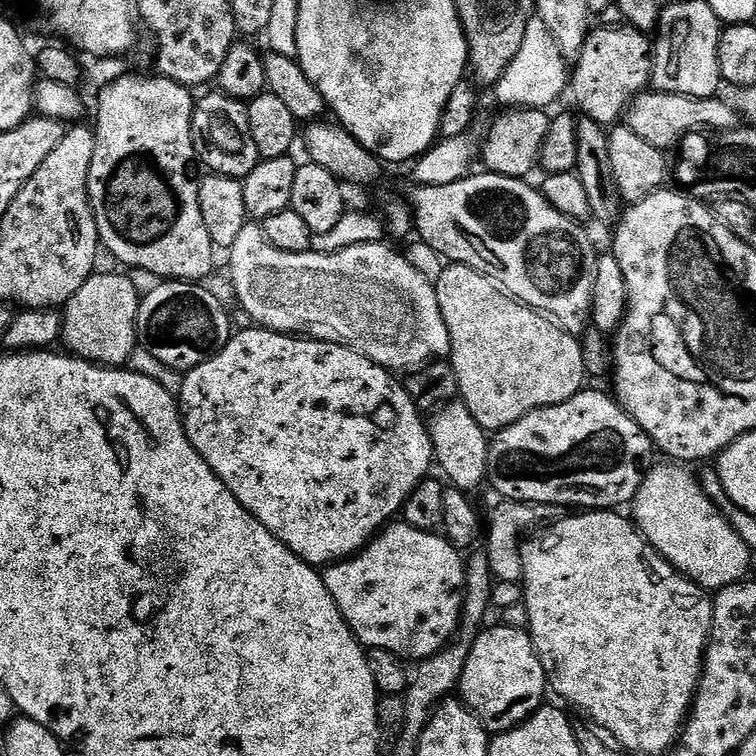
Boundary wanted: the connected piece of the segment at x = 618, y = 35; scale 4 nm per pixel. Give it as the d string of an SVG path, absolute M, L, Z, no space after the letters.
M593 27L587 33L580 52L574 57L574 67L570 72L570 96L572 92L580 107L579 115L596 124L615 125L623 117L628 103L649 87L653 51L653 41L637 28Z

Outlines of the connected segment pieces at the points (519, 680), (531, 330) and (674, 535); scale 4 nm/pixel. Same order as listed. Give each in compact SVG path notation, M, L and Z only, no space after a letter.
M485 627L472 644L462 670L459 699L476 715L490 734L508 732L523 724L545 703L544 688L549 687L544 667L532 645L532 638L522 628Z
M449 263L443 269L441 277L435 282L436 293L438 294L438 310L442 310L442 318L446 322L446 330L450 334L450 365L456 372L457 386L459 388L459 399L470 410L470 414L474 414L474 422L478 422L478 426L482 426L484 431L489 434L495 434L502 431L506 426L510 426L514 422L521 420L526 414L530 414L539 408L546 406L554 406L566 402L570 398L574 398L585 387L584 384L584 348L579 344L577 337L573 333L567 332L566 329L560 327L555 319L549 318L545 313L537 312L534 308L529 308L527 304L521 304L519 300L515 300L509 296L507 292L496 287L492 281L487 280L482 274L478 274L478 270L474 270L465 264Z
M680 462L663 463L657 463L654 472L668 476L668 492L642 490L630 505L641 536L676 567L679 575L688 577L699 588L719 590L740 583L749 575L748 567L754 560L754 553L736 533L727 515L716 509L717 501L704 493L704 485L698 476L696 480L691 467Z

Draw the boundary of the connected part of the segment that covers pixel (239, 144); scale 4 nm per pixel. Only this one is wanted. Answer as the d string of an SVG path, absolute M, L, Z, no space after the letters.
M213 90L209 96L195 101L192 110L192 145L196 151L196 160L208 167L209 173L217 176L233 176L243 181L261 161L258 146L254 146L254 137L250 134L248 109L243 103Z

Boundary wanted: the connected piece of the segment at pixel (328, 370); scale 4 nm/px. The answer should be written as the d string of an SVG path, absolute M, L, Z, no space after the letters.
M259 326L251 327L245 332L237 331L221 352L184 376L184 384L178 393L184 433L190 438L194 450L198 450L198 454L210 466L210 470L214 470L214 474L228 487L230 494L234 494L236 501L250 515L258 518L258 522L262 522L262 526L266 526L266 530L270 530L270 534L281 540L295 556L313 566L338 564L363 550L381 528L403 513L406 498L410 498L421 480L429 475L428 467L433 467L432 433L416 406L413 393L408 392L389 369L366 358L356 349L340 342L301 338L296 334L274 332Z

